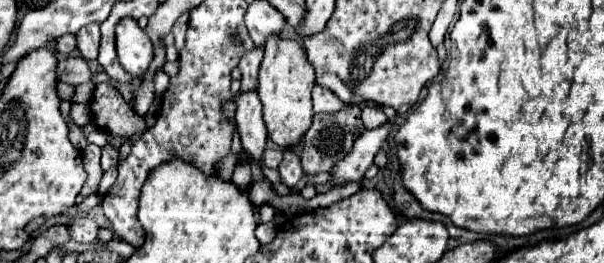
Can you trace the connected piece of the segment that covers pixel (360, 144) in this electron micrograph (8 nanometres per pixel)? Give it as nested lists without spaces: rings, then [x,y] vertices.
[[[383,123],[381,127],[371,131],[365,129],[357,137],[351,153],[347,153],[347,157],[333,167],[333,185],[343,185],[347,181],[361,181],[365,171],[371,167],[375,153],[387,141],[389,131],[391,123]]]

